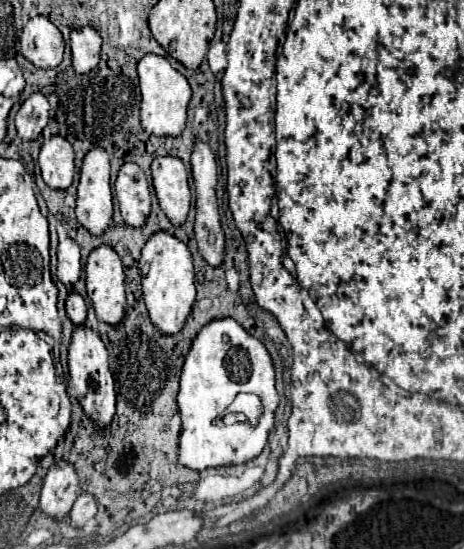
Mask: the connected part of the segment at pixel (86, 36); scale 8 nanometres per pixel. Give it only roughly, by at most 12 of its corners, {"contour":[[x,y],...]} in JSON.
{"contour":[[73,29],[73,69],[81,75],[99,63],[101,35]]}

